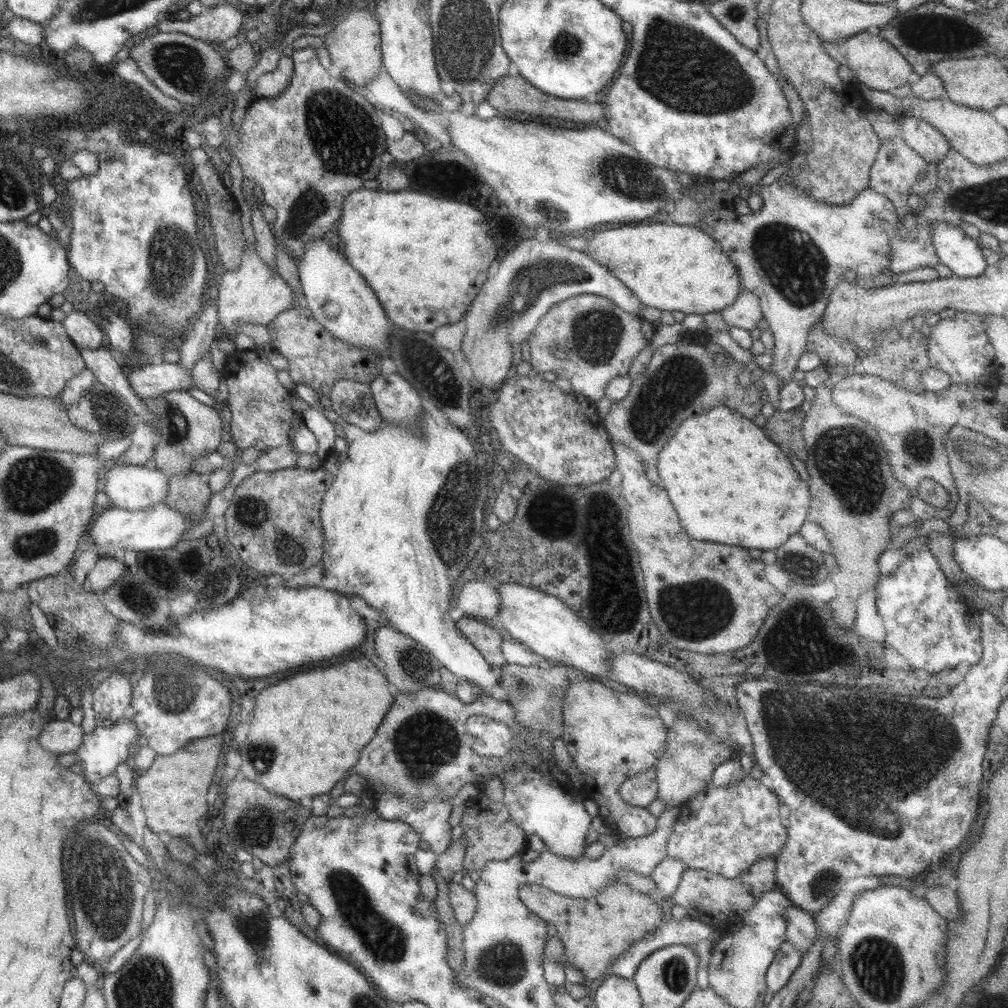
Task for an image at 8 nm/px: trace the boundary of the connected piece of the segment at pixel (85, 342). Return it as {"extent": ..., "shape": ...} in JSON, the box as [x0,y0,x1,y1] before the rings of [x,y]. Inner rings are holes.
{"extent":[62,310,103,350],"shape":[[[77,310],[66,311],[62,326],[72,344],[80,350],[95,350],[101,345],[103,332],[93,316]]]}

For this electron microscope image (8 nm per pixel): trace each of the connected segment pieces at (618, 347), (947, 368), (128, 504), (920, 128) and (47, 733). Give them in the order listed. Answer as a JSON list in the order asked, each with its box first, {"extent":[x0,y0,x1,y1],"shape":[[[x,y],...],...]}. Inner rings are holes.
[{"extent":[529,294,655,404],"shape":[[[577,294],[553,304],[541,316],[535,330],[529,338],[531,368],[534,373],[553,372],[557,378],[564,378],[571,384],[571,390],[593,404],[605,397],[607,382],[616,376],[626,374],[632,360],[639,351],[650,343],[655,334],[655,323],[642,319],[640,314],[623,312],[610,300],[594,294]]]},{"extent":[926,311,1001,388],"shape":[[[955,311],[953,317],[941,318],[930,330],[926,344],[928,366],[949,375],[951,385],[973,384],[993,388],[994,379],[998,380],[997,384],[1001,382],[995,352],[983,329],[982,315]]]},{"extent":[98,465,169,512],"shape":[[[103,465],[100,472],[98,490],[107,496],[108,504],[111,507],[137,512],[142,508],[149,508],[165,500],[169,476],[151,466],[115,467]]]},{"extent":[899,116,950,163],"shape":[[[912,116],[899,120],[900,137],[924,161],[937,163],[945,158],[950,144],[929,123]]]},{"extent":[38,719,84,755],"shape":[[[55,719],[44,724],[38,741],[42,749],[59,755],[74,752],[80,747],[84,732],[80,725],[67,719]]]}]

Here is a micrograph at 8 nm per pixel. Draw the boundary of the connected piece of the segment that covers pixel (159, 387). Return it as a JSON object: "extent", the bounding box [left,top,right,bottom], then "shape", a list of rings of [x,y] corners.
{"extent":[125,364,192,399],"shape":[[[147,364],[147,366],[125,368],[125,375],[131,391],[139,399],[155,399],[159,395],[177,391],[188,391],[192,387],[190,373],[178,364]]]}

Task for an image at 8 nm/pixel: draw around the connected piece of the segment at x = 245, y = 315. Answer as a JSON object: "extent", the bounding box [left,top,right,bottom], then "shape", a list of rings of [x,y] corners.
{"extent":[217,246,294,339],"shape":[[[244,246],[240,256],[240,264],[233,270],[220,271],[217,285],[217,321],[220,334],[225,339],[233,338],[233,331],[243,324],[259,324],[266,326],[284,310],[291,308],[294,301],[293,291],[275,270],[268,266],[254,253],[254,248]]]}

